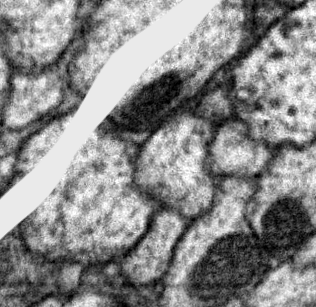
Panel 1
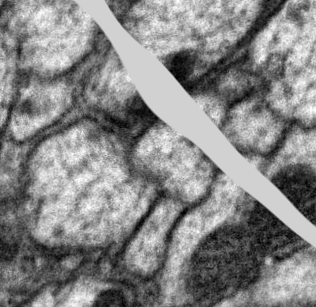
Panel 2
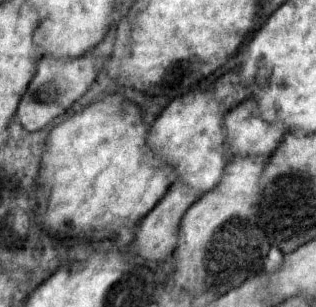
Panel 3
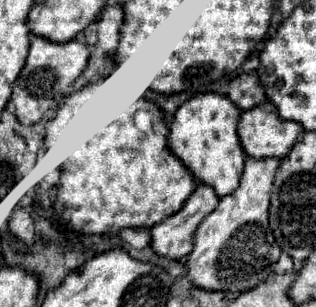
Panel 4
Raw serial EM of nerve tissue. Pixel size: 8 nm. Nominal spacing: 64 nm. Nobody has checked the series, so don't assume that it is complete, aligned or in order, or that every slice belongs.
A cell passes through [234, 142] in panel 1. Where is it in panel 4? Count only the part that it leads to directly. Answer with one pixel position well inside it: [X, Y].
[264, 136]

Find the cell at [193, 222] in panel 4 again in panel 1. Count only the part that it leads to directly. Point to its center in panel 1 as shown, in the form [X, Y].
[145, 266]

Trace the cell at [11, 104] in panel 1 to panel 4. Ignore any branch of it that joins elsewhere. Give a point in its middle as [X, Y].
[50, 70]

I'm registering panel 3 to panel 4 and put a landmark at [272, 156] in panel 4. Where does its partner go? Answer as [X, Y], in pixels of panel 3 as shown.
[264, 150]

